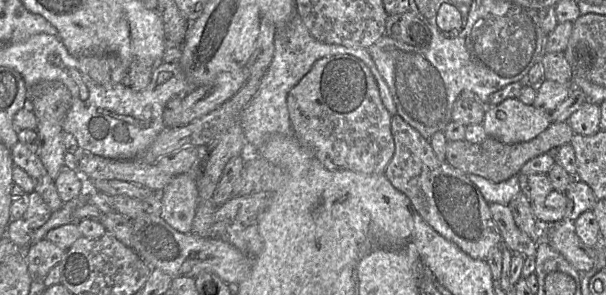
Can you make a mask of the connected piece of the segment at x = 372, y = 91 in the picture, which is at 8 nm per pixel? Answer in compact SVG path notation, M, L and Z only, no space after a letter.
M336 54L317 60L311 70L289 91L287 107L293 133L324 167L365 174L384 173L395 151L391 132L392 115L384 107L376 80L362 60L348 54Z

